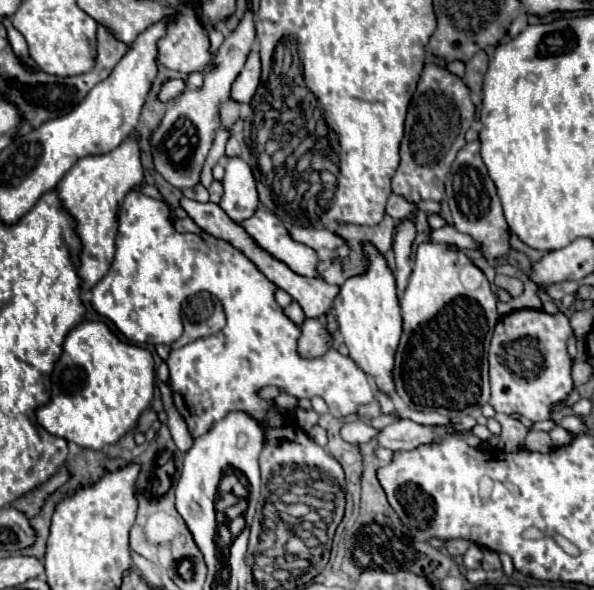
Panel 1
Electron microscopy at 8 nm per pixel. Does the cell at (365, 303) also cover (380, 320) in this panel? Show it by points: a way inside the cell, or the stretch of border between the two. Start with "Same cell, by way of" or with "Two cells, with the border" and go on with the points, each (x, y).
Same cell, by way of (363, 319)

